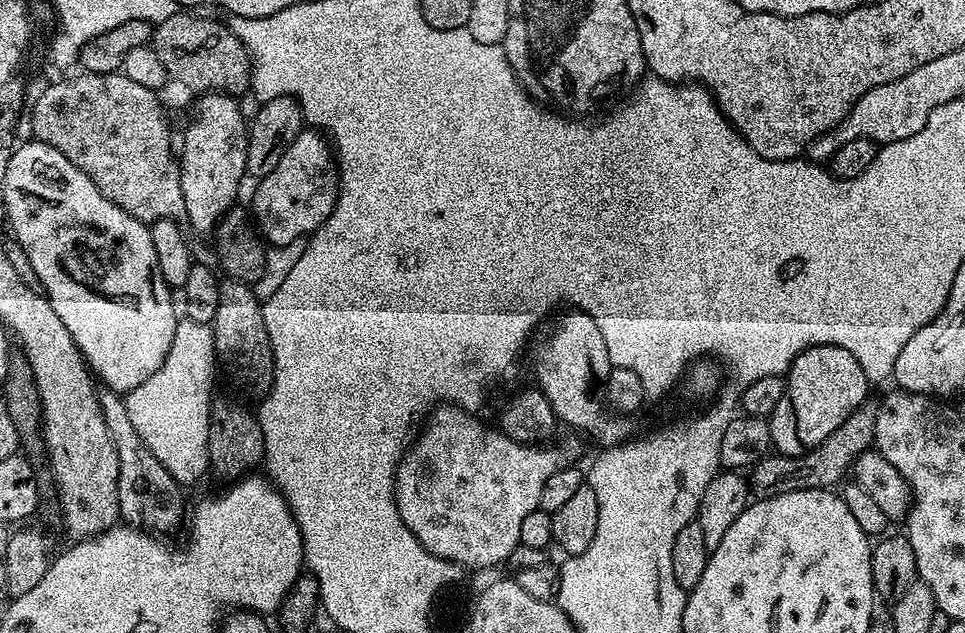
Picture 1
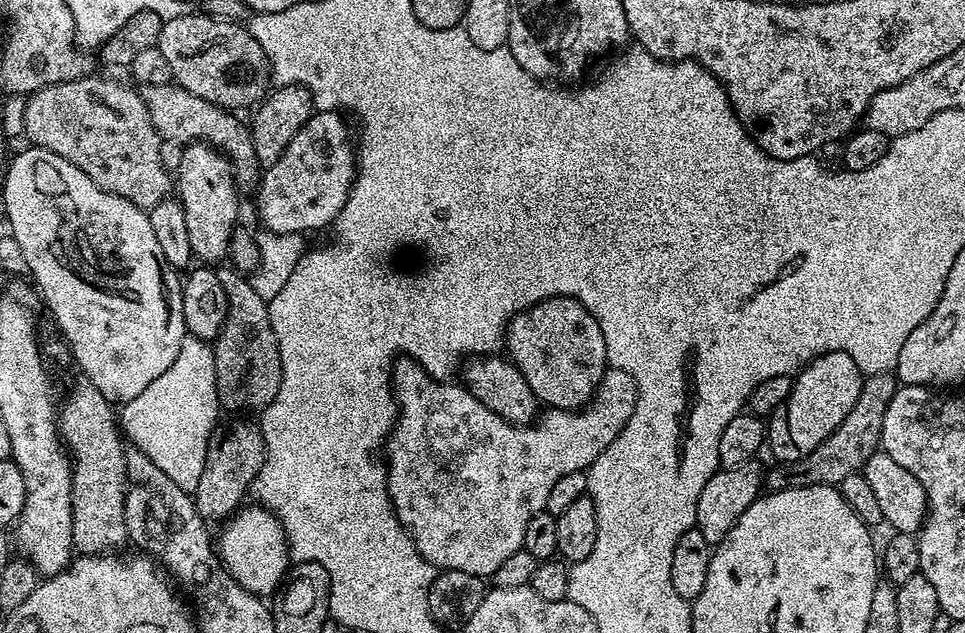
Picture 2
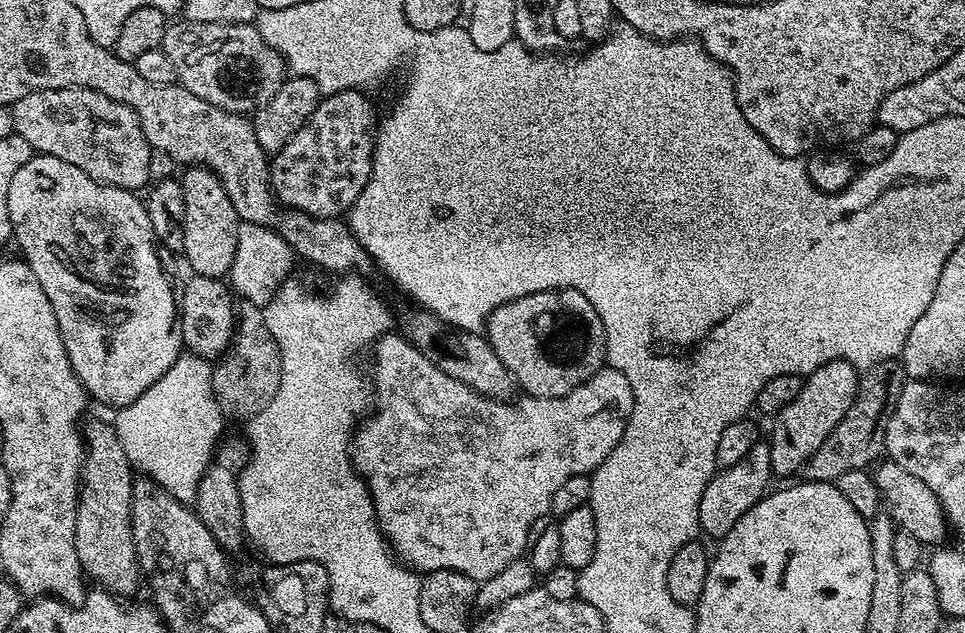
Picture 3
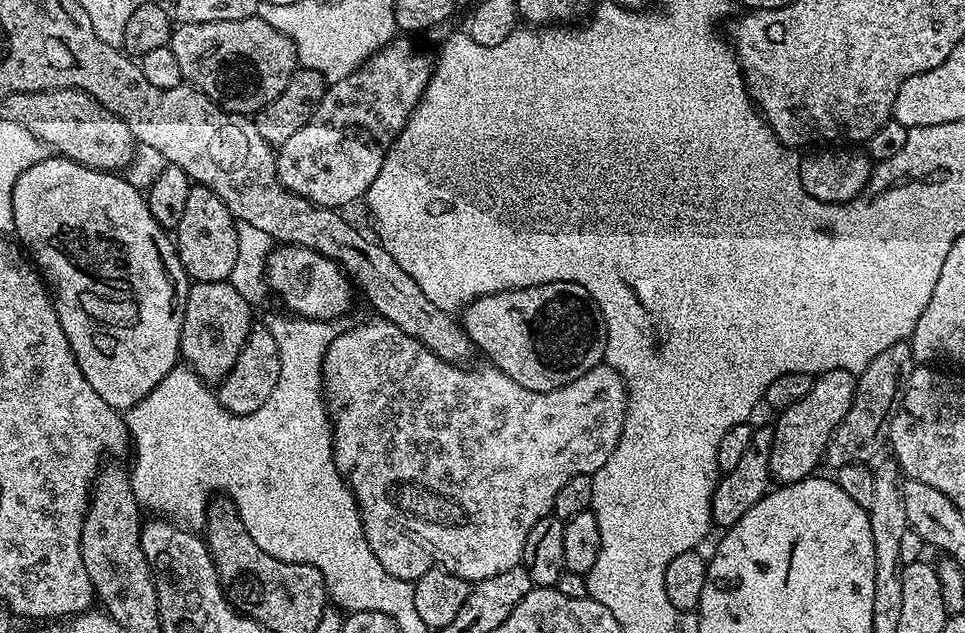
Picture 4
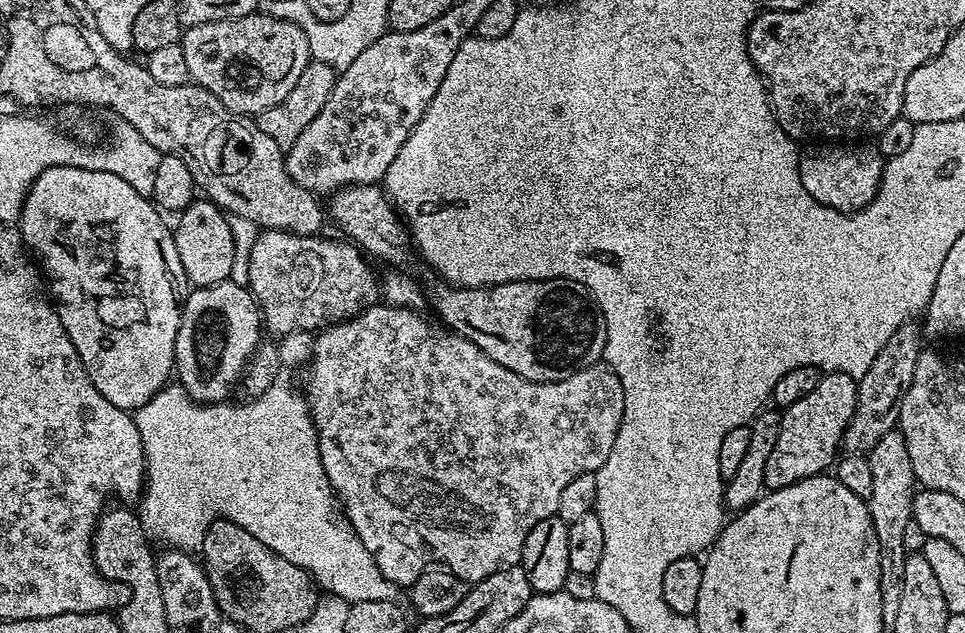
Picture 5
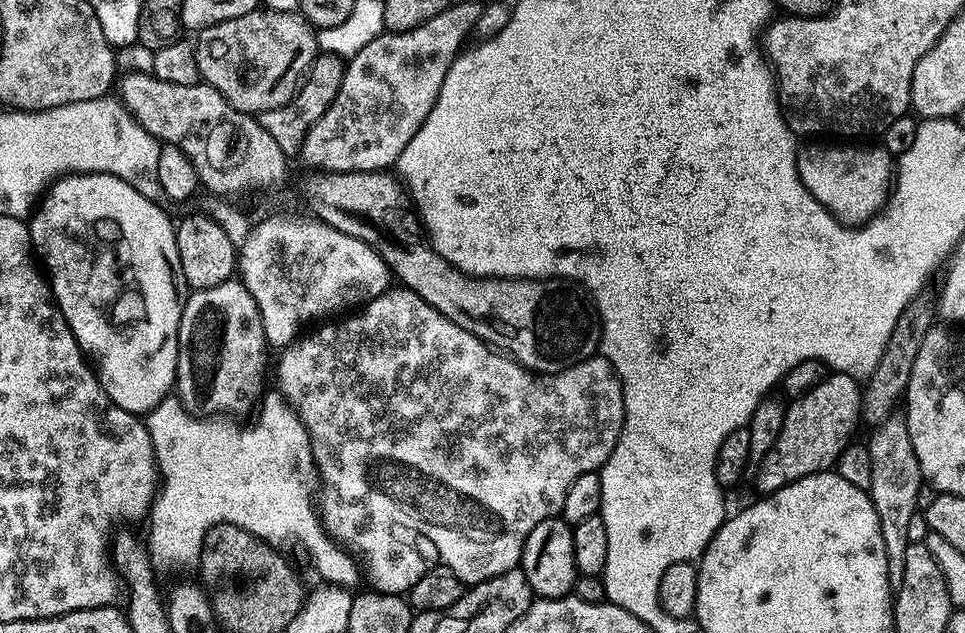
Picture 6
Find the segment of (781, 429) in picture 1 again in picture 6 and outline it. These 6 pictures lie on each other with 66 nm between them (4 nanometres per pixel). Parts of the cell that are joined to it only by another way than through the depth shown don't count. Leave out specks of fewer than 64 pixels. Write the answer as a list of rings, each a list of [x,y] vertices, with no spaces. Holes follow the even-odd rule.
[[[832,372],[825,375],[818,386],[814,386],[806,394],[795,397],[786,407],[786,418],[782,422],[782,430],[774,442],[774,446],[755,465],[757,493],[767,494],[782,490],[795,480],[806,478],[815,472],[827,472],[835,465],[842,450],[853,439],[852,431],[862,420],[862,388],[853,376],[844,372]]]

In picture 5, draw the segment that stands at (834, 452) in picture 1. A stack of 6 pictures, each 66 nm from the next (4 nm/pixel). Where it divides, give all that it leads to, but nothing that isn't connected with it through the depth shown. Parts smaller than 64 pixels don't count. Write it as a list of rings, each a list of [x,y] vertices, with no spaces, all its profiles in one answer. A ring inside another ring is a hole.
[[[909,318],[890,334],[890,339],[882,350],[878,350],[878,358],[874,358],[874,366],[866,370],[866,374],[856,386],[856,405],[854,414],[844,431],[842,448],[845,453],[863,452],[867,454],[882,438],[882,434],[893,431],[900,419],[900,400],[910,390],[910,382],[914,382],[914,366],[918,366],[918,358],[922,351],[922,328],[915,319]]]

